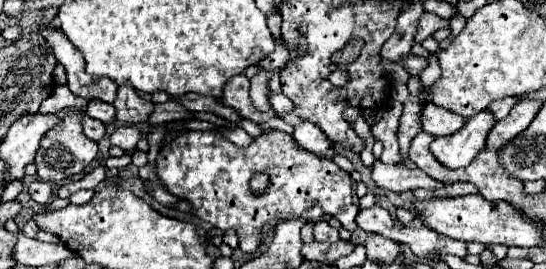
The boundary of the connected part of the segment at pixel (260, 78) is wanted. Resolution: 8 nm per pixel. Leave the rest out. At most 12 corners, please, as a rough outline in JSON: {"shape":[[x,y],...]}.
{"shape":[[258,69],[252,77],[252,101],[256,109],[270,111],[268,77]]}

